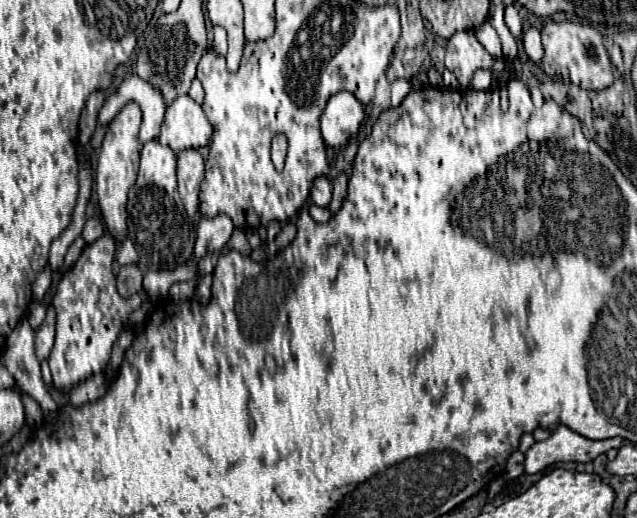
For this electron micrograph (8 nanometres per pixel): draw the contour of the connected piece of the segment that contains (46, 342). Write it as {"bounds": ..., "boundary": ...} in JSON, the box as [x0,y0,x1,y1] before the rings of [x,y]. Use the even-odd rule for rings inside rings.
{"bounds":[35,307,55,361],"boundary":[[[49,307],[45,321],[35,331],[35,355],[39,361],[49,357],[49,351],[53,347],[53,337],[55,337],[55,309]]]}

